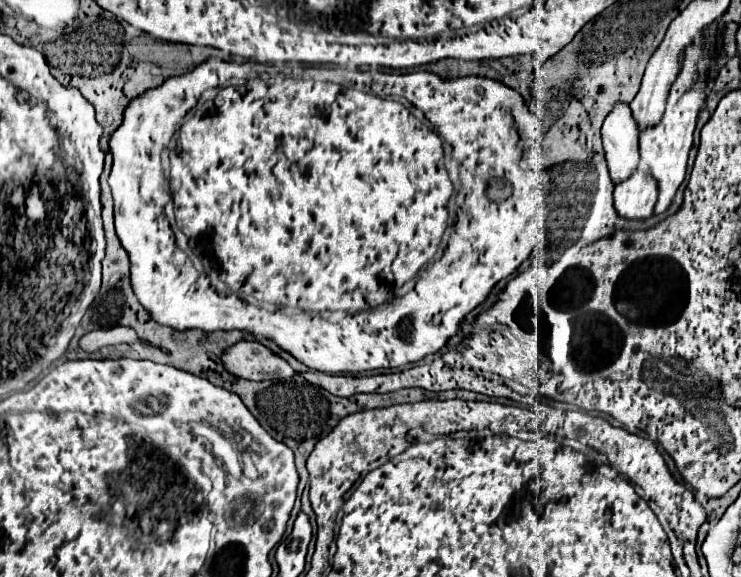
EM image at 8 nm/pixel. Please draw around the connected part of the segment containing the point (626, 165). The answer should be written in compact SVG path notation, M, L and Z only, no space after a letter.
M615 103L603 121L601 135L613 183L617 183L617 179L627 179L639 165L639 125L627 103Z

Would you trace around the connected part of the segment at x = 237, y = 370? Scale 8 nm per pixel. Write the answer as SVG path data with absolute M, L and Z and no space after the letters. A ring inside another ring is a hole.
M239 341L221 355L221 363L227 373L249 379L249 381L269 381L269 379L289 379L293 369L287 361L273 355L267 347L257 341Z

